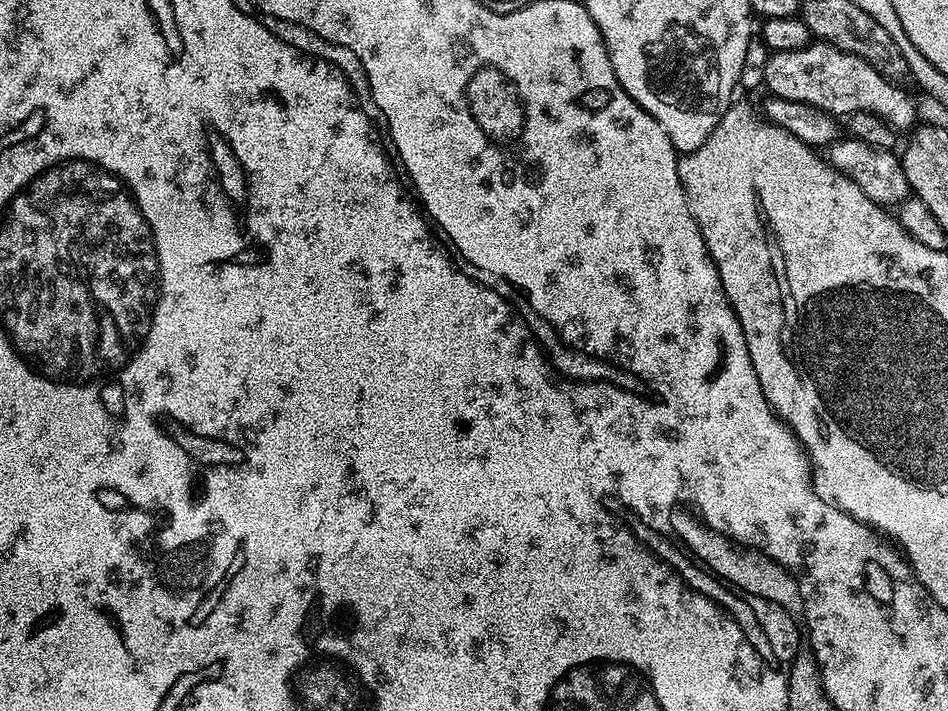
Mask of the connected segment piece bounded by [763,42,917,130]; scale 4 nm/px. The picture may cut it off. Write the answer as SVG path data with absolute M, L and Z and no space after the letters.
M813 42L802 50L771 53L766 62L763 87L769 88L767 91L778 98L786 98L790 102L806 102L810 106L814 106L823 112L829 112L837 118L847 118L852 112L870 112L878 114L891 128L908 130L917 123L916 104L896 84L899 83L884 76L862 58L838 50L832 44Z

